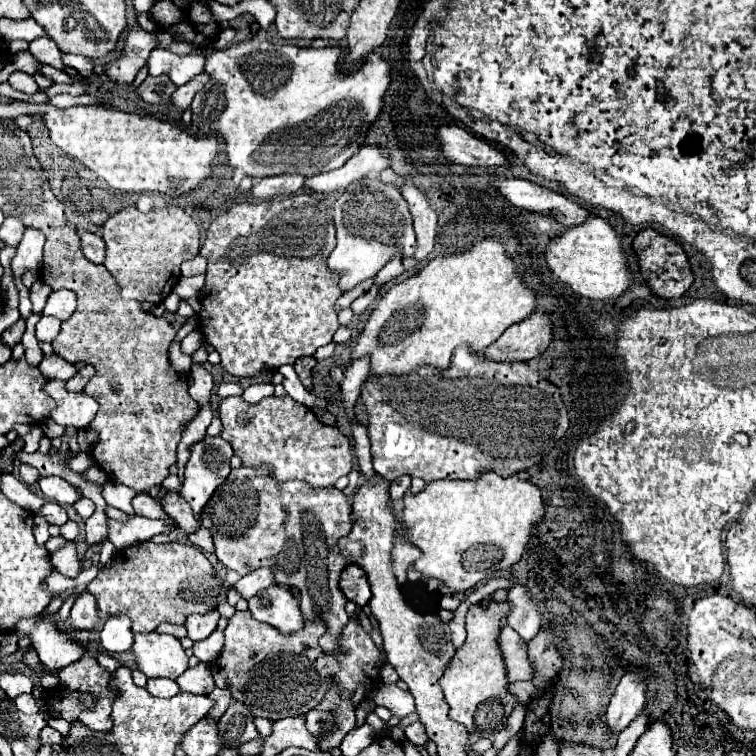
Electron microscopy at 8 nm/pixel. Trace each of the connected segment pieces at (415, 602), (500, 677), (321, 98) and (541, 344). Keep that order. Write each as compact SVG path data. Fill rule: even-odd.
M420 578L418 582L406 582L401 587L406 603L418 612L438 612L440 598L448 594L448 588L440 580Z
M490 600L486 608L474 604L466 616L466 642L456 650L450 666L442 676L442 690L450 706L450 718L466 726L472 736L492 736L506 724L510 712L516 706L516 696L510 694L504 656L498 646L498 636L504 626L504 618L510 614L510 604Z
M256 34L250 40L244 40L240 44L232 44L224 50L214 52L208 60L206 60L206 72L210 72L210 82L202 88L200 94L194 96L192 102L192 124L198 126L200 134L220 134L226 140L226 156L228 156L228 166L234 170L240 170L248 176L256 176L256 178L266 178L266 176L274 176L274 174L282 174L282 172L296 172L302 176L316 176L334 168L340 168L346 164L348 158L352 158L366 140L366 134L370 130L370 126L378 120L382 106L384 106L384 94L390 86L390 70L388 64L376 54L372 52L372 56L366 56L366 62L352 70L352 72L342 72L342 62L344 62L344 52L340 46L328 46L328 48L298 48L292 44L272 44L264 38L264 34Z
M534 312L526 320L510 326L492 346L486 348L490 360L528 362L542 354L552 342L552 320L546 312Z

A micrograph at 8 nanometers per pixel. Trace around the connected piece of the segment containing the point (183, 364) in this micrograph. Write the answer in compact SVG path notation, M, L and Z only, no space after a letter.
M176 340L170 346L170 362L178 372L184 372L184 374L190 372L190 356L180 350L180 340Z

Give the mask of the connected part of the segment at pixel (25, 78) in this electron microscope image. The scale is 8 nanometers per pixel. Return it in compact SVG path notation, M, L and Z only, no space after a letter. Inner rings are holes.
M14 72L14 74L10 76L8 84L10 84L12 88L16 88L16 90L22 90L22 92L26 92L28 96L32 96L32 94L36 94L36 92L38 92L38 84L34 82L34 78L32 78L30 74Z

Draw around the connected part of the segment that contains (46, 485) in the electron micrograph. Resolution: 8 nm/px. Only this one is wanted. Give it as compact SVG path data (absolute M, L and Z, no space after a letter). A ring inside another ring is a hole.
M48 476L48 478L40 478L40 490L44 492L46 498L56 500L58 504L76 504L80 500L78 492L60 476Z

